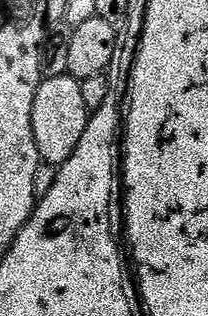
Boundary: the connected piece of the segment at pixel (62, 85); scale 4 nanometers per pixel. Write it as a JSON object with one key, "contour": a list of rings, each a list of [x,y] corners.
{"contour":[[[60,75],[50,79],[42,78],[39,89],[35,93],[35,105],[31,105],[31,129],[35,133],[35,145],[39,149],[39,157],[46,168],[61,167],[75,153],[75,145],[83,137],[83,129],[87,129],[91,112],[83,101],[81,80],[72,75]]]}

